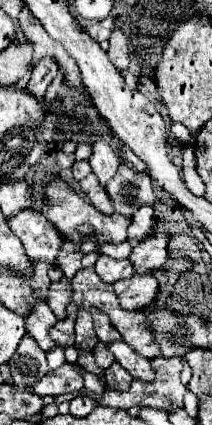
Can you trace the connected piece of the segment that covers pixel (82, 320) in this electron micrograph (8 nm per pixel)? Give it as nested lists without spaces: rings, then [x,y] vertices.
[[[80,310],[76,318],[75,326],[75,345],[82,350],[92,351],[98,343],[98,338],[94,332],[93,320],[90,312]]]

